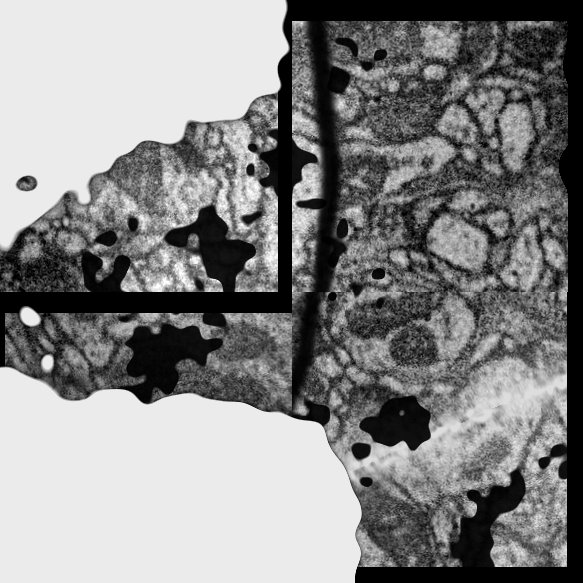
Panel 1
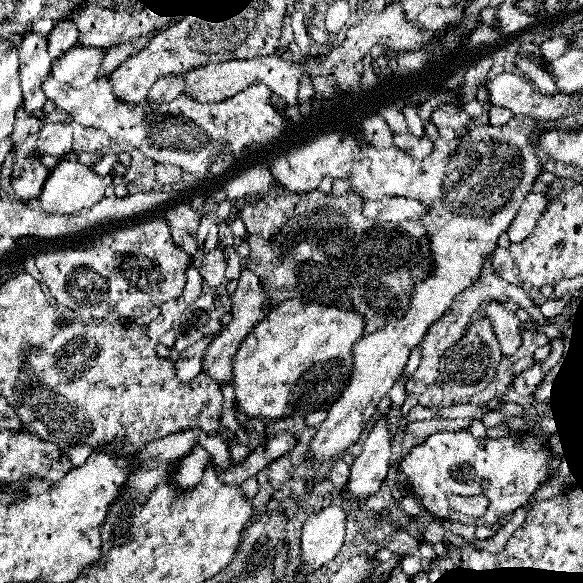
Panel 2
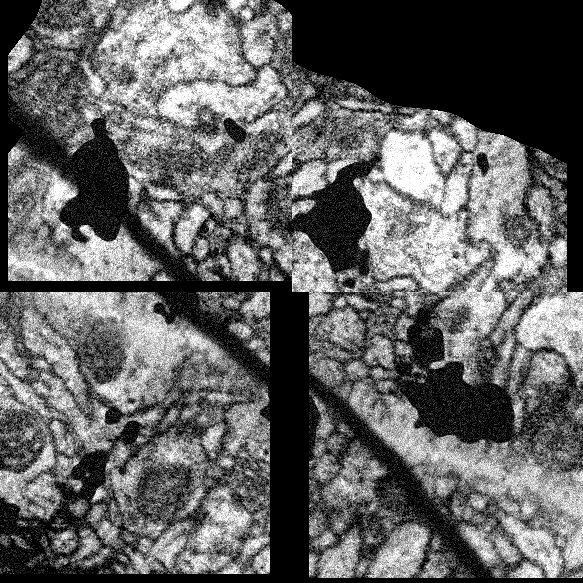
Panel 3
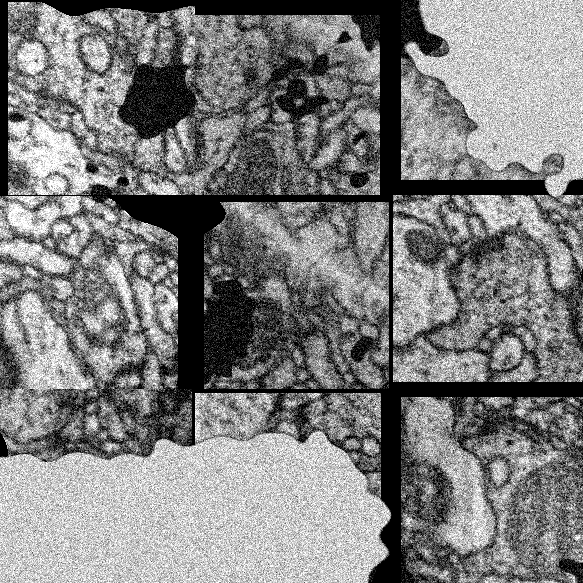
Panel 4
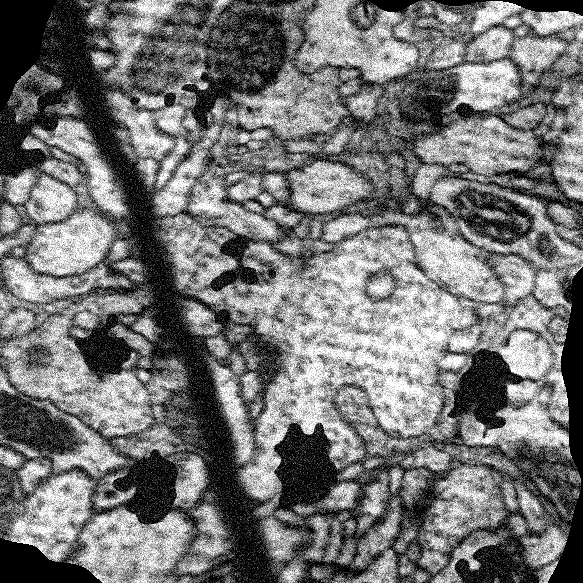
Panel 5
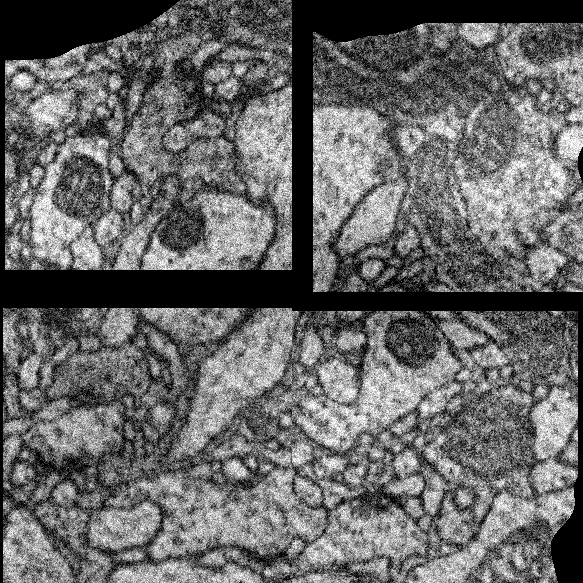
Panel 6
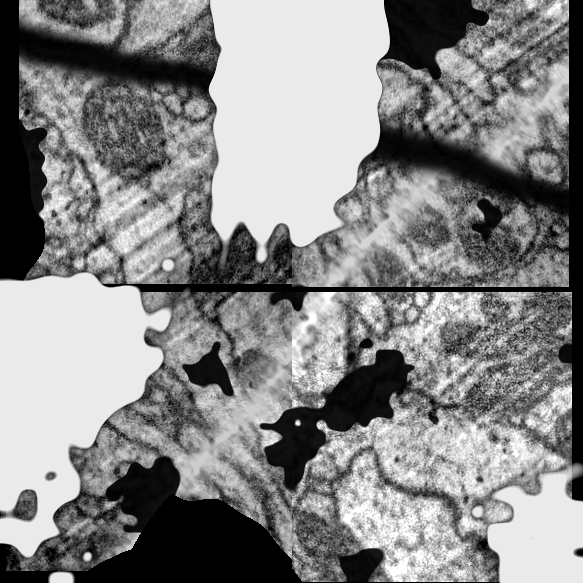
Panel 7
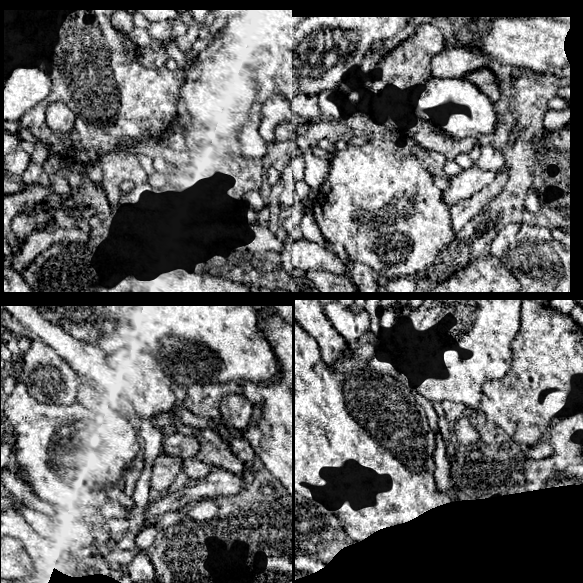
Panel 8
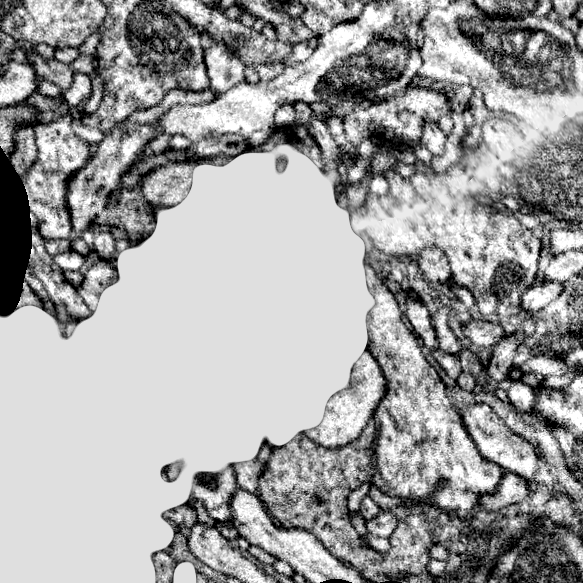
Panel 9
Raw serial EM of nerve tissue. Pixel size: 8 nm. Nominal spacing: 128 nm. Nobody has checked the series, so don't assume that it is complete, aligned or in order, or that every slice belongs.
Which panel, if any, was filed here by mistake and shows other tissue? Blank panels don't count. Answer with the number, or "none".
5

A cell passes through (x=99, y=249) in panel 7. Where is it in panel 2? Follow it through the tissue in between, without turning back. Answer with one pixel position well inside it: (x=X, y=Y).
(x=507, y=327)

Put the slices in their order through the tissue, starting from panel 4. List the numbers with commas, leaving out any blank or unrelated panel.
4, 9, 6, 3, 8, 1, 2, 7

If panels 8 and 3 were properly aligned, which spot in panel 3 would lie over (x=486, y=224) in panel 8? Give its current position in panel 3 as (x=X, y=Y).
(x=299, y=138)

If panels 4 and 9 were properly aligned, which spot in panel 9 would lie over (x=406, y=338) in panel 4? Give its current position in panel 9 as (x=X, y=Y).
(x=370, y=392)

